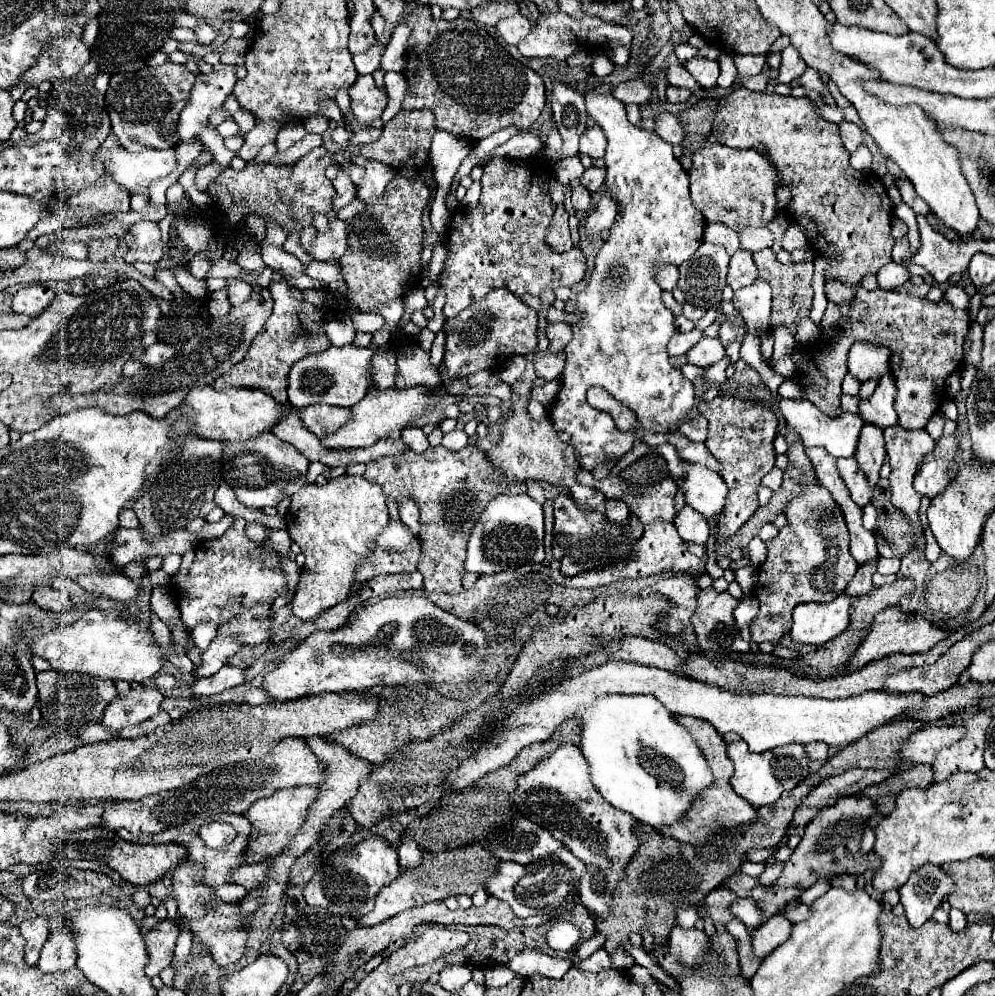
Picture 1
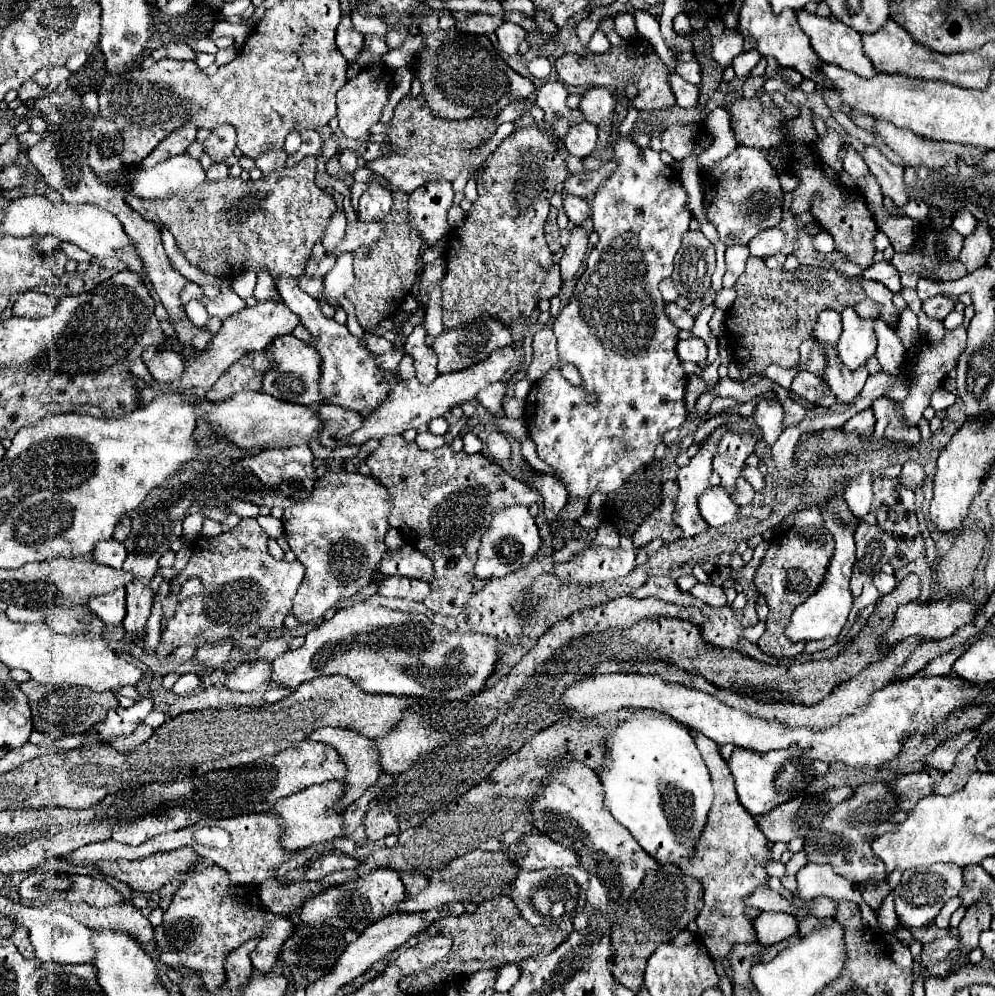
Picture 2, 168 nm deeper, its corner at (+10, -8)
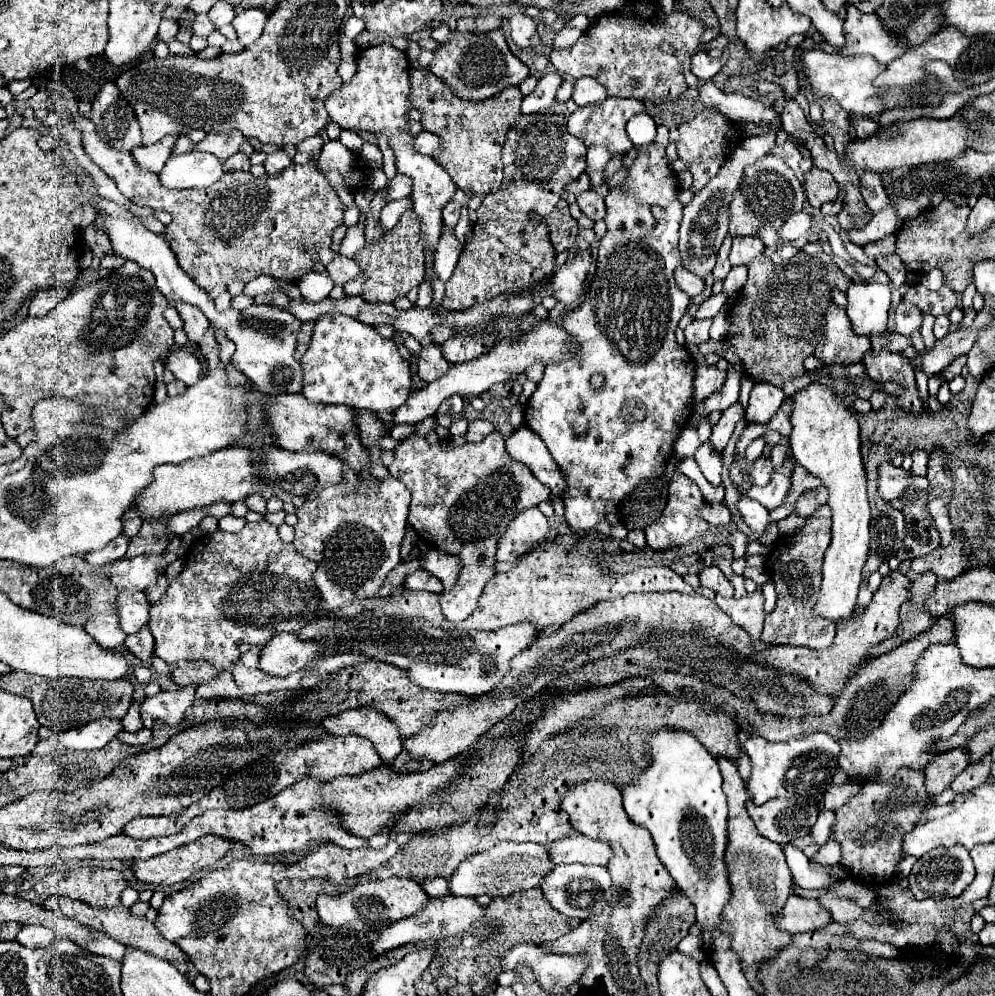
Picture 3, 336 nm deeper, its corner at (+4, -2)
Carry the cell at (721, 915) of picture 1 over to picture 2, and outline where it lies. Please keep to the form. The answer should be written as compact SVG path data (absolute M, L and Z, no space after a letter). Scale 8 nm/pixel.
M695 733L693 739L711 773L715 801L709 811L707 825L703 827L703 833L695 845L695 855L689 857L689 861L683 865L683 873L697 877L705 887L705 905L695 919L699 925L697 937L707 947L711 957L723 961L731 977L731 969L727 961L727 953L731 945L755 941L753 923L743 915L745 911L743 897L751 893L755 885L767 885L767 873L763 865L769 861L769 847L767 847L767 839L763 837L751 813L747 813L739 805L735 785L731 781L731 771L727 769L727 763L721 757L715 741L707 739L703 733Z

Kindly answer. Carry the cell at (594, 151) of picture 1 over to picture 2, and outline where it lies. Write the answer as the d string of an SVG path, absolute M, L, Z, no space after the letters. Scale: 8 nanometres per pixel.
M583 121L581 125L573 125L571 127L571 133L567 133L567 137L563 139L565 141L565 147L571 155L583 159L583 157L589 157L593 151L595 151L595 145L597 145L597 125L589 123L589 121Z

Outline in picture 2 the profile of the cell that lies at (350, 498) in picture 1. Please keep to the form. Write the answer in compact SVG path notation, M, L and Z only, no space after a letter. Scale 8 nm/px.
M325 473L305 501L285 509L283 527L291 551L305 567L303 583L293 597L293 615L299 623L313 623L337 601L359 593L381 577L375 565L385 553L385 531L389 529L387 489L369 475Z

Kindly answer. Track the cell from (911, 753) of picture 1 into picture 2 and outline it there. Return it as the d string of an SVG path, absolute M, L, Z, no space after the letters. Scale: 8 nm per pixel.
M963 731L955 737L951 737L951 741L945 741L941 743L937 749L933 749L927 757L925 757L925 763L937 771L947 771L951 769L957 753L975 737L975 731Z

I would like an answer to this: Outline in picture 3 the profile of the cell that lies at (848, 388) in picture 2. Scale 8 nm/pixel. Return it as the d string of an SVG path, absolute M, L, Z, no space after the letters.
M829 301L829 307L825 311L827 319L827 331L823 343L817 347L815 357L819 357L825 365L833 363L859 363L863 361L863 355L869 351L869 337L853 335L853 327L849 323L849 317L845 315L845 309Z

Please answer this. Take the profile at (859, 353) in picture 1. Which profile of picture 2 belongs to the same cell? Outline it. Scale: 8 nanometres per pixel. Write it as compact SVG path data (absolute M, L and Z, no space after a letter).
M847 307L843 313L843 333L839 337L837 353L841 363L855 371L865 365L877 353L877 339L871 319L859 319L853 307Z

